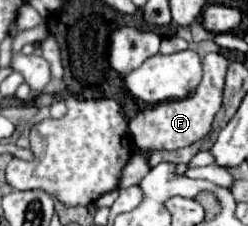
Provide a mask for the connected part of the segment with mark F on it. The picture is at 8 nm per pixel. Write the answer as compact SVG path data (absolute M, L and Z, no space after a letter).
M207 52L203 58L203 72L205 74L203 74L201 84L187 98L155 104L147 110L141 110L135 118L129 120L129 130L131 130L131 136L133 136L137 148L177 150L177 148L189 146L209 134L213 116L221 108L221 96L223 96L225 72L227 72L225 56L221 56L219 52Z

